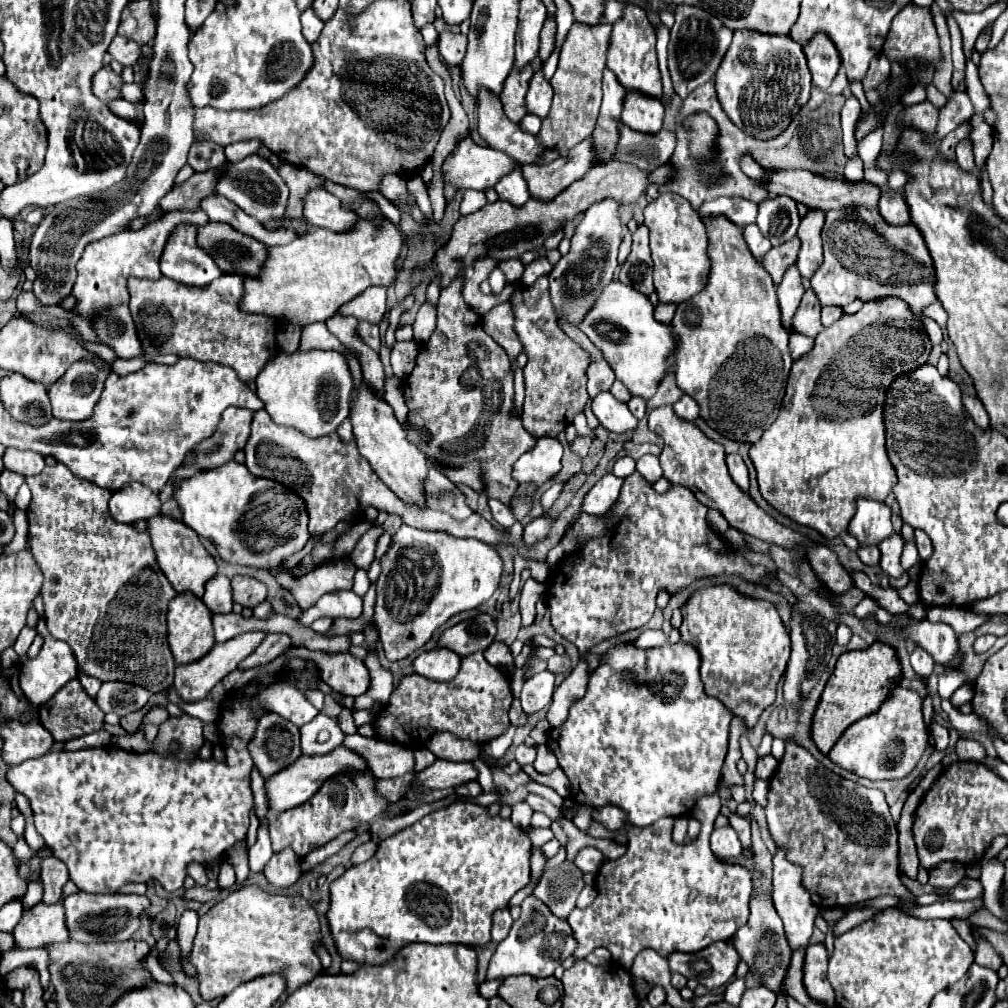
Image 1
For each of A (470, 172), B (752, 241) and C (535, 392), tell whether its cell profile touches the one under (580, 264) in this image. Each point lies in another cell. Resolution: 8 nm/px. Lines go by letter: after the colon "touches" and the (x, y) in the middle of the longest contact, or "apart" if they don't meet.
A: apart
B: apart
C: touches (551, 298)

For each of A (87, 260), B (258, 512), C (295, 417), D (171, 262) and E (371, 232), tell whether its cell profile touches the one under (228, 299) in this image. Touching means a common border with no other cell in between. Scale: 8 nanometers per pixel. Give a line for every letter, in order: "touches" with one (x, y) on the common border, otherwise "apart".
A: touches (137, 277)
B: apart
C: touches (265, 364)
D: touches (188, 285)
E: touches (251, 312)

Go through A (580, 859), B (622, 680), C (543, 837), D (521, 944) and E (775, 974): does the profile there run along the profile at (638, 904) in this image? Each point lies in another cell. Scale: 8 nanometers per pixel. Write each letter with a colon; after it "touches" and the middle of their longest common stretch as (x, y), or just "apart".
A: touches (599, 866)
B: touches (627, 822)
C: apart
D: touches (572, 936)
E: touches (747, 918)

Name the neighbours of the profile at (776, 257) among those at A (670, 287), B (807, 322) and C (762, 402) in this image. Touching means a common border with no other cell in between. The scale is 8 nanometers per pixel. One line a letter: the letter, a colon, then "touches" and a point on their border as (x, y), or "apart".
A: apart
B: apart
C: touches (767, 272)

